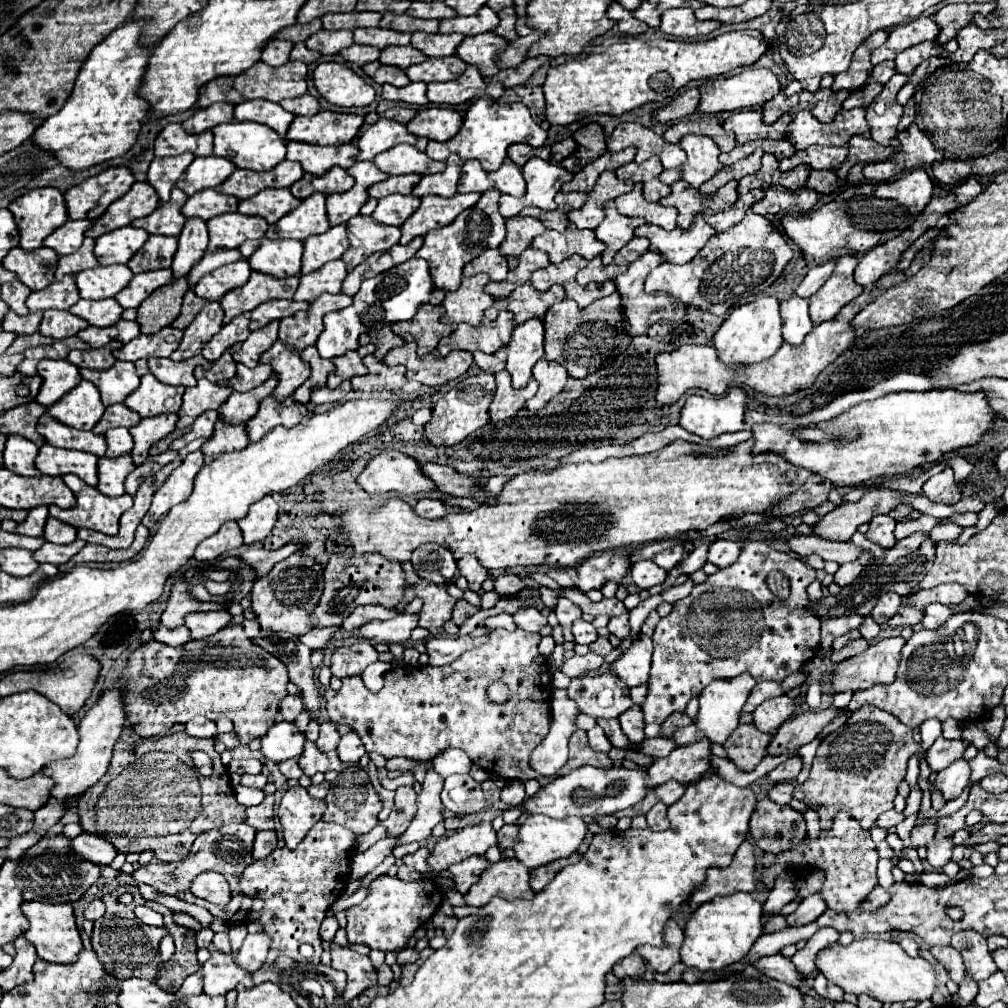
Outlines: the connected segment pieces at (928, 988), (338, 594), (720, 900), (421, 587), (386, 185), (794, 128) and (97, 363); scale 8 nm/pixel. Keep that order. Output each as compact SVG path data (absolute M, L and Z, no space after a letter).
M854 939L850 945L842 947L840 943L822 949L816 959L816 967L824 977L842 987L846 993L866 993L882 1003L896 1003L896 1001L926 1001L932 999L936 993L936 979L938 969L934 963L926 961L924 957L908 957L902 947L894 941L884 939Z
M366 553L366 555L332 555L326 569L324 569L324 591L320 597L320 605L314 607L310 615L310 623L314 629L324 627L340 627L342 621L358 607L358 605L382 605L392 609L402 599L406 581L400 563L386 561L380 553Z
M734 893L728 897L716 897L694 911L684 929L684 943L680 947L682 963L700 971L722 969L734 961L740 961L750 945L762 935L762 903L750 893Z
M418 579L414 585L416 597L422 599L420 625L426 627L432 635L444 633L444 623L452 617L454 597L446 591L446 585L434 585L424 579Z
M394 175L394 177L388 177L386 181L380 181L380 183L374 183L368 193L370 197L374 199L382 199L384 195L390 195L390 193L400 193L400 195L410 195L414 185L418 185L418 181L422 179L422 175Z
M842 109L828 125L820 123L810 111L800 111L788 125L788 141L796 149L806 149L810 145L846 145L852 135L868 133L864 109Z
M104 345L100 349L88 349L88 351L70 351L68 353L68 361L74 363L76 367L90 367L90 369L110 369L116 359L112 355L114 345Z

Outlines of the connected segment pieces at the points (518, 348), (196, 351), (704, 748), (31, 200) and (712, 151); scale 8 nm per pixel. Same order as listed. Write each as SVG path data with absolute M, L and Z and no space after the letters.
M528 319L518 325L508 343L506 369L512 375L514 389L522 389L532 377L532 365L544 357L544 327L540 319Z
M218 301L206 303L204 309L198 313L198 317L194 317L190 327L184 329L180 347L170 355L170 359L182 361L182 359L200 355L200 349L212 339L212 335L216 335L220 331L222 317L224 317L224 311Z
M702 739L686 747L676 747L668 757L656 759L648 767L648 785L656 787L670 779L676 779L678 783L694 783L704 777L704 773L710 769L710 741Z
M56 187L32 189L12 201L8 209L20 229L20 247L26 251L38 249L54 229L68 221L64 195Z
M686 135L680 141L680 147L686 151L688 159L680 169L664 169L660 175L660 181L666 185L672 185L680 179L688 181L694 189L698 189L704 181L708 181L712 175L716 175L722 169L722 163L718 161L720 149L718 145L706 137L706 135Z

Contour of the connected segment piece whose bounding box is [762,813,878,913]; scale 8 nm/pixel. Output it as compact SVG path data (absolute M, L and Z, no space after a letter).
M838 813L834 817L834 829L822 831L820 839L814 843L802 843L798 851L786 851L776 855L776 863L766 867L762 873L762 881L772 887L774 879L784 873L788 867L806 867L806 869L824 869L826 871L826 883L822 889L824 899L828 901L828 907L834 911L856 911L860 903L866 899L866 893L878 885L876 877L876 865L878 865L878 853L876 845L870 837L870 831L864 831L856 819L852 819L846 813Z

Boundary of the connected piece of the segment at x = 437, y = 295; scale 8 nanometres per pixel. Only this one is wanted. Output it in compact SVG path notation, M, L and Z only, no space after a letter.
M412 257L406 263L400 263L376 277L370 277L362 281L360 291L354 295L354 303L346 309L328 313L324 317L324 331L316 341L318 353L324 359L332 359L338 355L344 355L350 349L358 349L358 337L360 333L368 333L374 329L380 329L386 323L398 323L408 321L416 315L418 307L422 303L440 305L444 299L442 289L438 289L430 277L430 267L426 259Z

